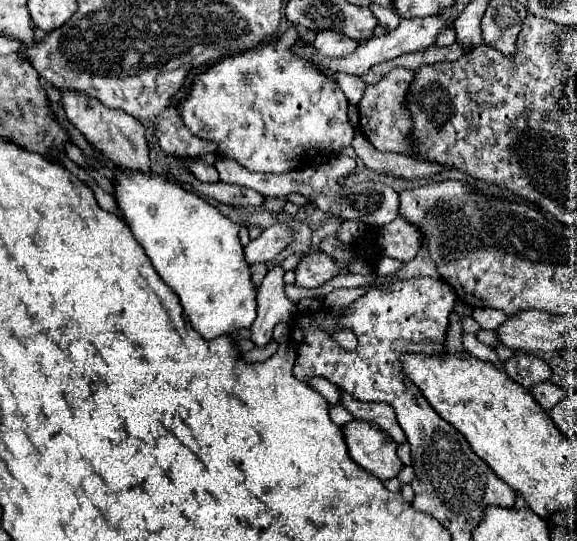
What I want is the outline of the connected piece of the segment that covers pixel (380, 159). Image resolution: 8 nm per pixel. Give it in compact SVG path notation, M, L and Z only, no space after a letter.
M359 130L355 132L355 140L351 146L355 148L357 156L375 172L401 176L401 178L415 178L415 176L429 178L429 176L445 170L443 166L437 166L437 164L427 162L427 160L411 158L411 156L397 154L397 152L381 152Z

